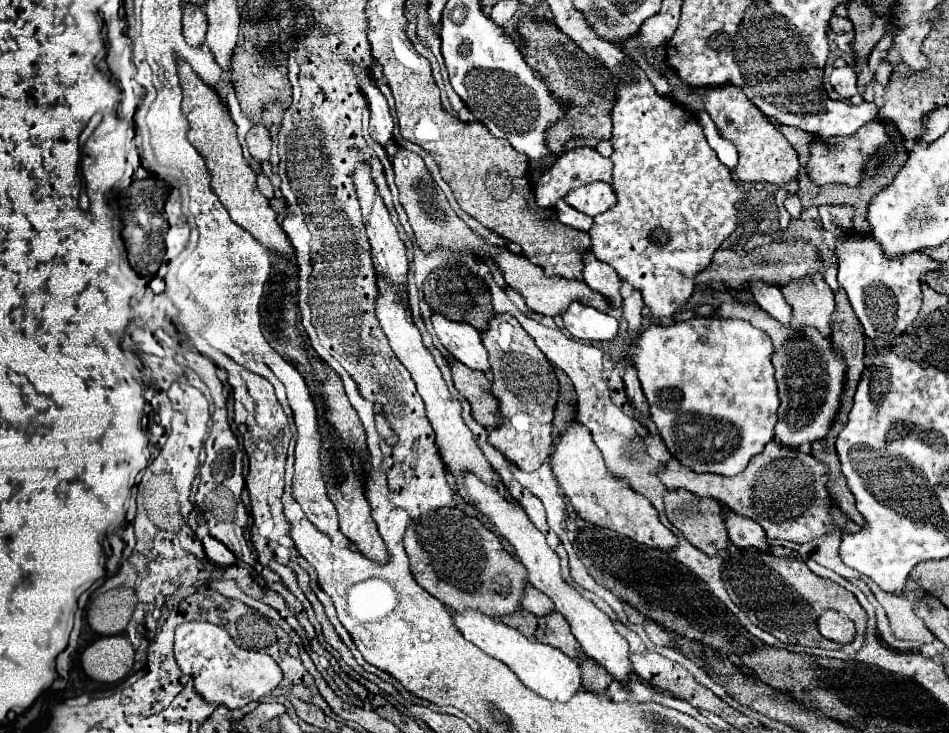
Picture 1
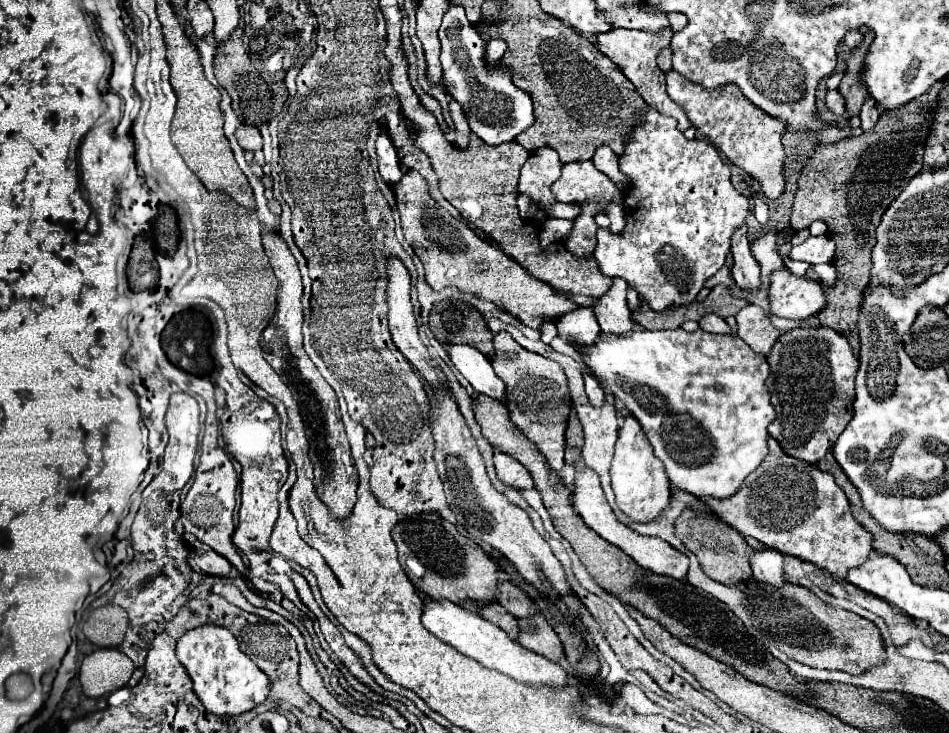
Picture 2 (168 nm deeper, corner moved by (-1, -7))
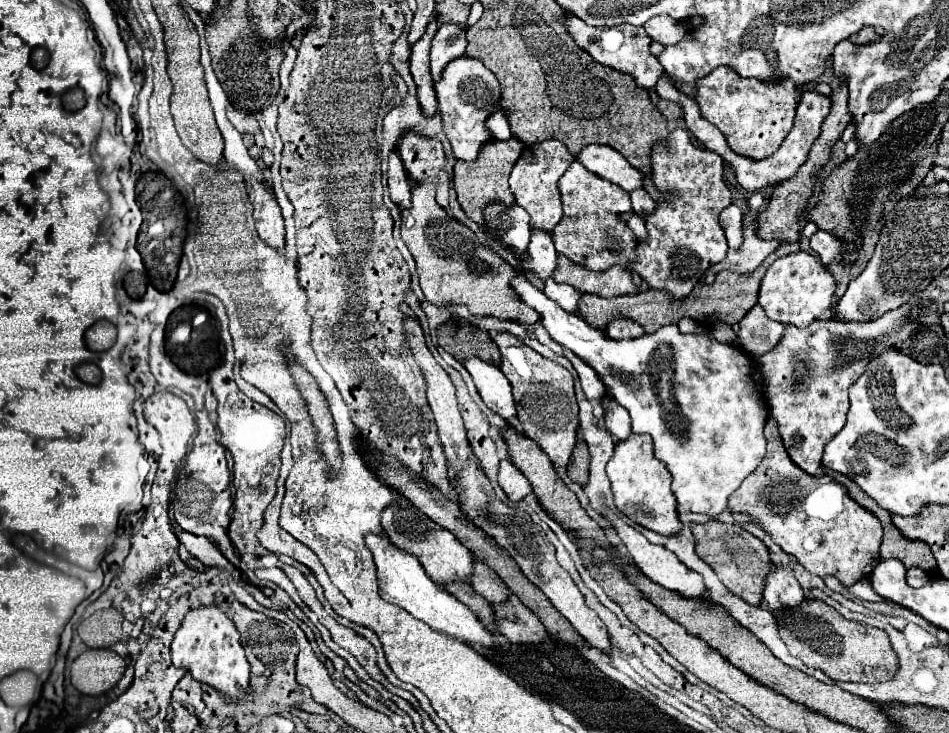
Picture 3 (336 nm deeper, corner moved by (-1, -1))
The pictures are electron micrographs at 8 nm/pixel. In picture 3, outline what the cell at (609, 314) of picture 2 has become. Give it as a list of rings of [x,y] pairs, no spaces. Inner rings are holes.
[[[616,317],[608,323],[606,335],[612,339],[632,339],[632,337],[642,337],[644,329],[626,317]]]

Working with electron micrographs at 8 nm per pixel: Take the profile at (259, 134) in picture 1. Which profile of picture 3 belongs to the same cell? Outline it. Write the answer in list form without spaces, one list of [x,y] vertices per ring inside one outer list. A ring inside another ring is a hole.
[[[228,107],[228,119],[230,119],[230,123],[232,123],[240,133],[252,133],[252,135],[260,133],[258,121],[256,121],[252,115],[248,115],[248,113],[242,113],[242,111],[238,111],[238,109],[230,109],[230,107]]]

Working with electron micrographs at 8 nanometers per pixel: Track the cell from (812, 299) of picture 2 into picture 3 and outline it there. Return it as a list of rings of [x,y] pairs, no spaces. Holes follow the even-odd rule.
[[[798,251],[780,257],[772,263],[760,285],[760,305],[766,315],[778,323],[790,323],[796,327],[806,327],[820,319],[836,301],[836,281],[828,269],[810,253]]]

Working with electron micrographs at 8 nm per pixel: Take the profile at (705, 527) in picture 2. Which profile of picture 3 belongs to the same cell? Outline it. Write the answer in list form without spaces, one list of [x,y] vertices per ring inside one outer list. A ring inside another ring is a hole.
[[[708,521],[708,525],[694,525],[692,527],[696,537],[696,553],[702,561],[706,561],[718,579],[730,589],[730,593],[744,599],[748,605],[758,607],[762,603],[762,591],[764,591],[764,577],[770,573],[772,559],[768,547],[744,531],[738,525],[726,525],[720,521]]]

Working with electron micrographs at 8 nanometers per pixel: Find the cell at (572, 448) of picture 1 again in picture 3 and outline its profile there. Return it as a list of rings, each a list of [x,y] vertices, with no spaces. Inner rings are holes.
[[[608,511],[606,515],[608,515],[606,519],[608,519],[608,521],[614,525],[614,529],[618,531],[618,535],[620,535],[622,543],[626,545],[628,553],[632,555],[634,563],[638,565],[638,569],[640,569],[648,579],[652,579],[654,583],[658,583],[658,585],[662,585],[662,587],[672,587],[672,591],[676,591],[678,595],[682,595],[682,597],[686,597],[686,599],[698,599],[698,597],[704,599],[704,597],[708,597],[708,595],[706,595],[706,585],[704,585],[704,579],[702,579],[700,573],[688,569],[688,567],[686,567],[672,551],[668,551],[666,547],[648,543],[642,533],[638,533],[638,531],[632,529],[630,525],[626,525],[626,523],[624,523],[622,519],[618,519],[614,513]]]

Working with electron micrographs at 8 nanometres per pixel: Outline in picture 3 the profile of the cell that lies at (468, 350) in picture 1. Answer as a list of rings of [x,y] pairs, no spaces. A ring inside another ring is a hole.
[[[478,357],[464,361],[464,367],[472,375],[474,385],[478,389],[478,395],[482,397],[482,401],[486,403],[486,407],[490,411],[494,411],[496,415],[500,415],[506,421],[516,417],[516,405],[512,399],[510,383],[498,367],[486,365]]]

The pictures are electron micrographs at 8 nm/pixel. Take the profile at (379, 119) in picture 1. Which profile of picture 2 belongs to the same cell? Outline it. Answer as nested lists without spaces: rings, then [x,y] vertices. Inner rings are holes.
[[[380,133],[376,137],[376,155],[378,155],[378,171],[384,177],[384,181],[390,185],[398,183],[402,177],[402,167],[396,155],[396,147],[392,147],[392,141],[388,139],[388,133]]]

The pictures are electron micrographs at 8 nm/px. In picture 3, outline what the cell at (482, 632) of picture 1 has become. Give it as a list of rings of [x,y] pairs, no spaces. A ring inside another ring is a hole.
[[[366,533],[364,541],[366,541],[366,545],[368,545],[368,549],[374,557],[374,563],[376,563],[376,577],[378,577],[378,585],[380,585],[380,597],[384,601],[404,607],[410,615],[424,621],[432,629],[436,629],[440,633],[446,633],[446,635],[452,635],[452,637],[460,639],[462,643],[472,643],[472,645],[478,645],[478,647],[484,647],[484,649],[494,647],[494,639],[488,633],[488,629],[474,617],[474,613],[470,613],[468,607],[460,605],[460,601],[456,597],[452,597],[440,585],[436,585],[426,575],[426,571],[416,561],[416,557],[412,557],[410,553],[398,549],[394,543],[390,543],[390,539],[386,535]]]

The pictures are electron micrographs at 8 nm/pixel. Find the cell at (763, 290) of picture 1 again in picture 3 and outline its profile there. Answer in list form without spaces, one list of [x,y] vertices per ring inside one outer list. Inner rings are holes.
[[[730,205],[720,213],[720,225],[726,233],[728,247],[736,249],[742,243],[742,209],[738,205]]]

